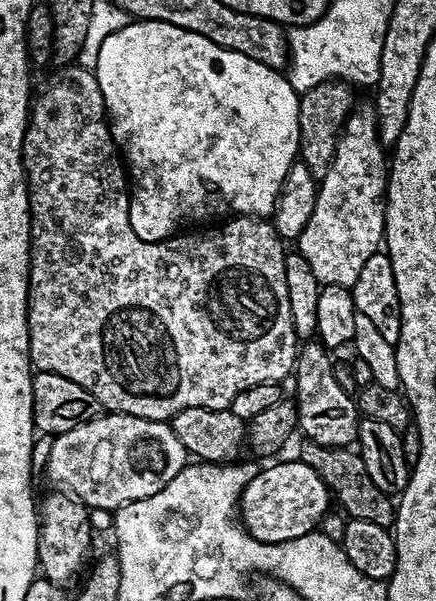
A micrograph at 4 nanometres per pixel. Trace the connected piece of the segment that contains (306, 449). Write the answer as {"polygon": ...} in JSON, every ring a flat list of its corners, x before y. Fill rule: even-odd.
{"polygon":[[307,441,301,442,299,462,310,465,318,477,328,486,331,498,341,503,343,514,348,519,374,521,374,525,391,528,396,521,396,503,378,485,374,485,366,465,362,465,359,450,352,447,327,447]]}

